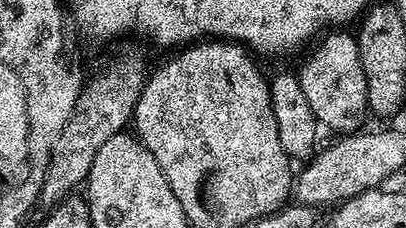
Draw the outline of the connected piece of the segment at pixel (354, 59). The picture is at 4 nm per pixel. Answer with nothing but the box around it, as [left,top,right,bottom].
[298,31,370,135]

